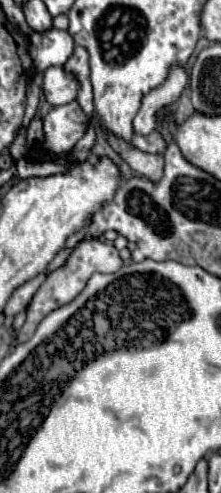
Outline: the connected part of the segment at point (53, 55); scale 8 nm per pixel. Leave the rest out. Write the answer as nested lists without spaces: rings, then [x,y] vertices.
[[[47,29],[47,31],[31,35],[29,53],[31,53],[33,65],[39,71],[45,71],[47,67],[63,65],[67,57],[71,57],[73,47],[75,47],[73,37],[67,31]]]

